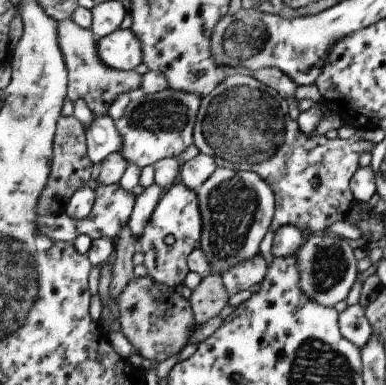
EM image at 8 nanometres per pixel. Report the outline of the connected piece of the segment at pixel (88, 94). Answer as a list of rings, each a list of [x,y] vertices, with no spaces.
[[[70,18],[57,21],[56,25],[57,44],[67,71],[66,97],[70,101],[82,99],[88,109],[99,116],[107,113],[107,107],[118,94],[139,87],[141,75],[133,70],[113,70],[99,61],[96,38],[89,29],[78,27]]]

